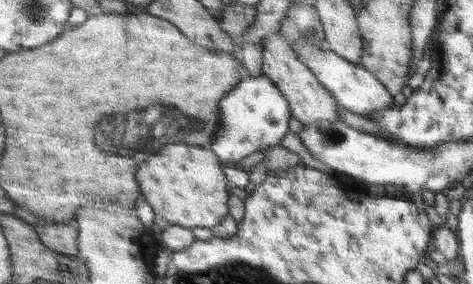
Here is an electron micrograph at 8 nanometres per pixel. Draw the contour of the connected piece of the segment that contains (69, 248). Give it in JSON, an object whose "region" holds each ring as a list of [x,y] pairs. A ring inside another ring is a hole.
{"region":[[[46,222],[36,226],[41,240],[48,247],[72,256],[79,255],[79,225],[72,222],[56,223]]]}

